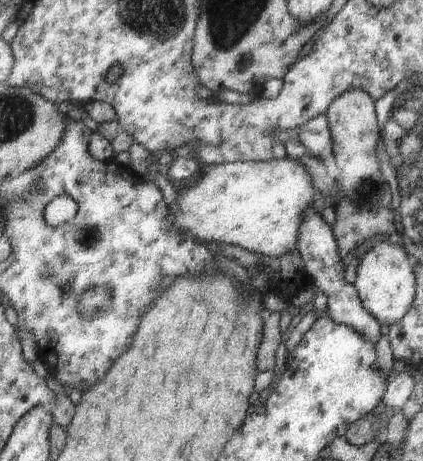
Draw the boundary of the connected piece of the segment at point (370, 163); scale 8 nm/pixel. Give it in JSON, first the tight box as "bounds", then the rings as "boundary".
{"bounds":[326,88,389,208],"boundary":[[[361,88],[347,90],[329,107],[326,114],[329,119],[333,136],[334,160],[340,172],[335,178],[338,181],[340,195],[344,195],[362,207],[375,208],[380,206],[385,192],[389,191],[389,182],[379,164],[377,146],[381,140],[381,128],[376,111],[376,99]]]}

